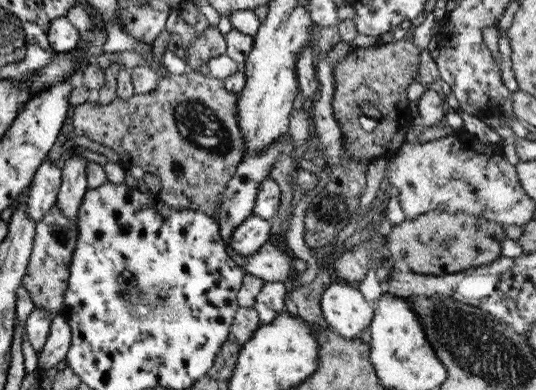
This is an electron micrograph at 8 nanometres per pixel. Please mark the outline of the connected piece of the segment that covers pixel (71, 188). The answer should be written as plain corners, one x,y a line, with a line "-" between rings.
80,154
67,159
63,165
61,186
56,197
56,206
69,220
77,218
83,196
89,191
87,184
87,160

